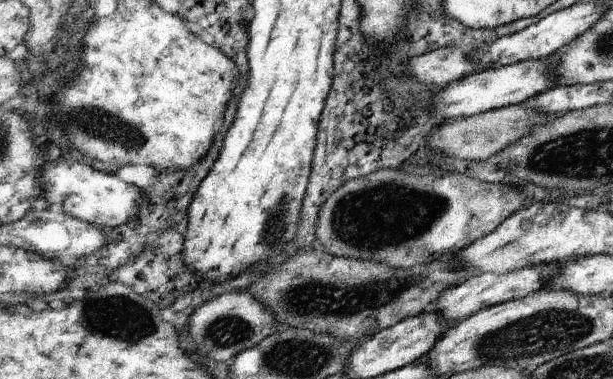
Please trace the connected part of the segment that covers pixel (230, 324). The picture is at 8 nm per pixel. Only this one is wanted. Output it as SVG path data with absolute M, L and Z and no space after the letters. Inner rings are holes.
M249 291L225 293L197 307L189 317L189 335L196 352L213 361L230 362L238 353L257 345L261 339L277 331L277 323L269 307L259 303Z

